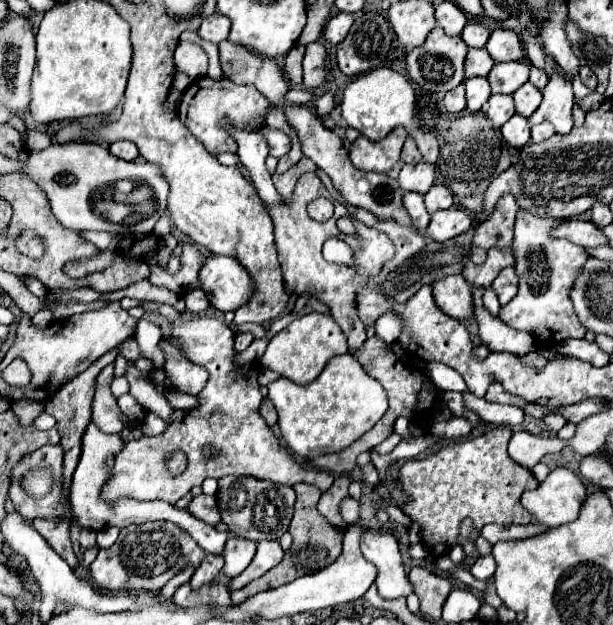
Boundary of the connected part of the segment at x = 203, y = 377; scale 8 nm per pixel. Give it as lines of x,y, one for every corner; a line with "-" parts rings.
160,345
166,353
166,363
164,363
164,371
166,375
172,379
172,383
188,393
188,395
198,395
206,381
208,381
208,373
206,369
202,369
200,365
194,365
192,361
188,361
178,349
174,349
172,345

